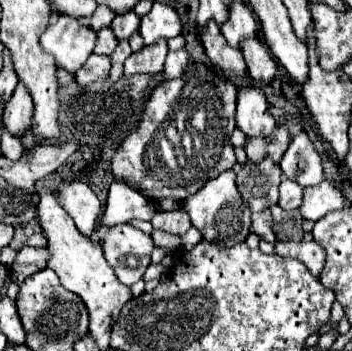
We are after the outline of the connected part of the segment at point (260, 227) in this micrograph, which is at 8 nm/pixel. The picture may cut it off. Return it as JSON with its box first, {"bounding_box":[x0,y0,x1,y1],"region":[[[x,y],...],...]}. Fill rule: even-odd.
{"bounding_box":[251,210,277,244],"region":[[[263,210],[263,212],[253,214],[251,232],[259,234],[259,238],[265,240],[265,242],[271,242],[271,244],[277,242],[275,232],[273,232],[273,218],[271,218],[271,212],[269,212],[269,210]]]}

